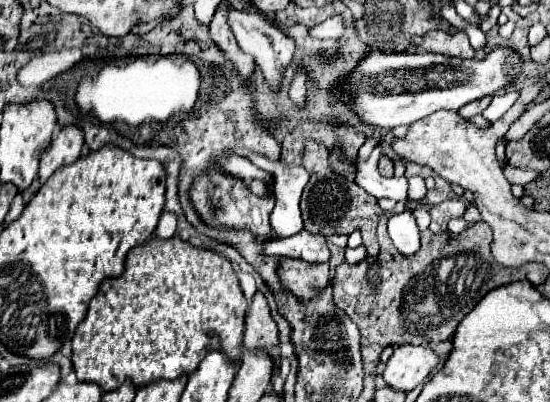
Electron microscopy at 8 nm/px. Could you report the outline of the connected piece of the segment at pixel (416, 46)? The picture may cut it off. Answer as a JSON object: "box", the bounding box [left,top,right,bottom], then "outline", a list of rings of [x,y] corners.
{"box":[409,30,474,59],"outline":[[[439,30],[429,31],[424,36],[415,36],[411,39],[409,53],[432,52],[462,59],[473,59],[474,49],[471,47],[467,34],[463,31],[454,36]]]}

